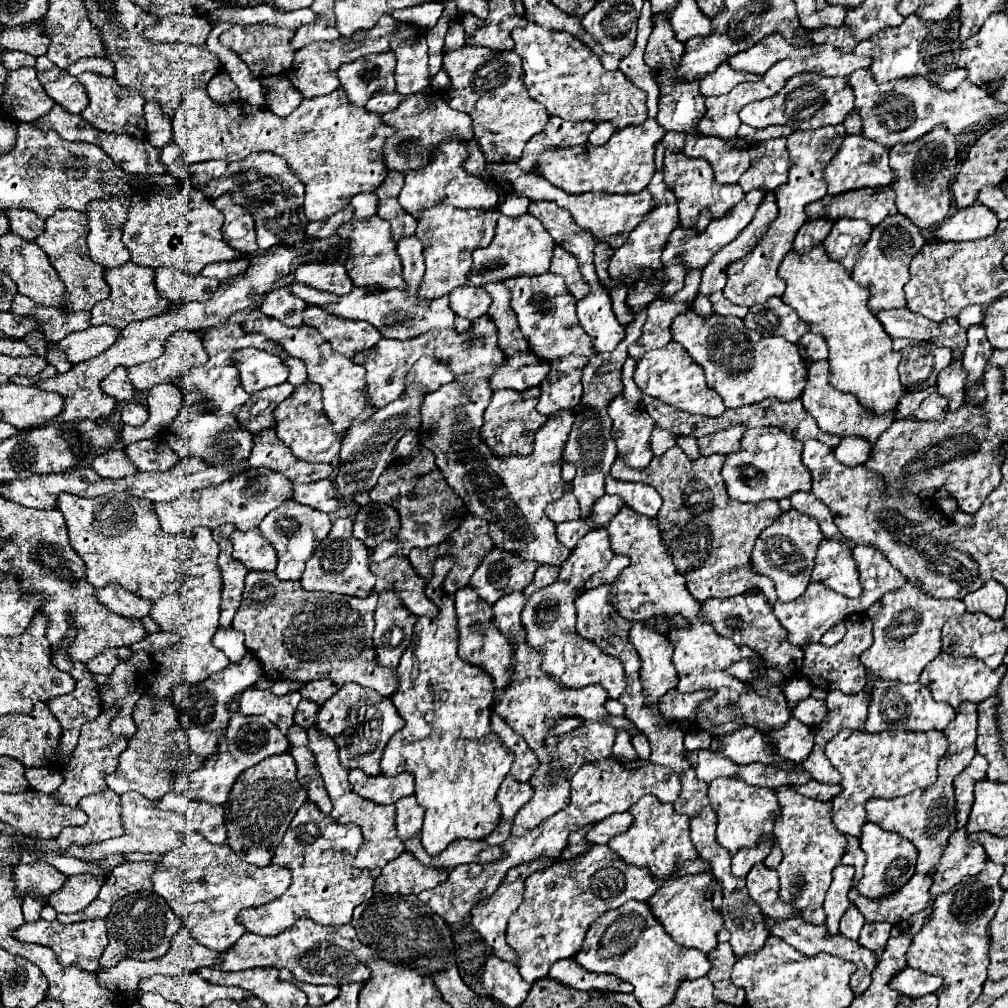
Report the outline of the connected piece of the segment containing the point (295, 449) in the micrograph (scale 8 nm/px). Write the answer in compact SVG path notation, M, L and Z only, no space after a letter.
M304 381L302 385L294 387L294 393L286 397L276 409L274 409L274 419L276 419L276 435L292 449L292 453L308 463L332 463L334 457L338 457L340 451L340 439L332 431L330 419L324 415L322 409L322 391L320 385L312 381Z

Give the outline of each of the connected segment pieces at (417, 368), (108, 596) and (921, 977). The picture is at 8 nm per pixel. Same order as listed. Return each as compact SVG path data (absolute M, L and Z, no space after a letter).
M420 357L418 363L412 367L412 371L408 373L408 381L410 383L424 383L428 387L428 391L438 391L442 385L452 383L454 375L452 371L448 371L446 363L440 363L440 359L432 359L432 357Z
M108 585L96 591L96 597L102 605L106 605L110 611L114 611L116 615L122 617L132 617L132 619L142 619L150 613L150 601L136 597L128 591L124 591L124 587L120 585Z
M906 967L904 971L898 973L898 977L892 979L890 987L896 987L896 991L900 991L906 997L924 997L928 993L936 993L942 985L942 977L940 975L928 975L924 971Z

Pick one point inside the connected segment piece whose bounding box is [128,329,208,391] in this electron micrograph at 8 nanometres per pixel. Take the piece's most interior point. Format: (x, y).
(183, 349)

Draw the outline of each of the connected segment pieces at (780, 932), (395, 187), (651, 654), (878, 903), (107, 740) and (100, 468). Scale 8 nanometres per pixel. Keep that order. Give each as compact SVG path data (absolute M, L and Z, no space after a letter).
M794 917L794 919L788 919L786 923L780 921L772 921L772 919L766 919L766 927L772 935L784 939L788 945L796 947L798 951L802 951L804 955L818 955L818 953L830 953L834 957L842 957L846 961L852 961L856 965L856 971L852 973L850 977L850 989L854 991L854 995L862 995L868 985L870 985L870 973L874 971L876 963L878 963L878 957L874 951L868 951L866 947L860 947L858 941L852 941L852 939L844 939L844 935L828 935L828 929L822 925L812 925L812 923L802 923L800 917Z
M390 171L388 177L384 179L384 183L376 189L378 215L382 219L392 219L392 217L404 213L398 203L398 195L400 195L402 185L404 185L404 175L400 175L400 171Z
M644 621L632 623L630 643L642 659L640 679L644 683L646 703L656 703L678 683L676 669L672 667L674 647L666 635L660 635L660 631L654 631L654 627L648 627Z
M914 875L900 891L892 895L884 895L880 899L868 899L860 895L856 889L850 891L850 903L858 907L858 911L868 921L886 921L886 923L900 923L914 913L924 911L932 903L930 895L932 879L928 875Z
M108 709L108 711L102 711L94 721L84 723L82 733L80 733L80 741L72 753L72 759L60 767L60 773L64 775L64 783L58 787L56 793L62 797L64 805L78 807L82 797L102 793L106 789L106 781L104 781L106 775L116 771L118 757L126 749L128 739L120 739L120 737L108 733L112 717L116 717L116 713L114 713L114 709Z
M124 447L100 453L90 467L100 477L112 477L112 479L122 479L122 477L138 473L136 467L132 465L132 461L128 459L128 455L124 455Z

